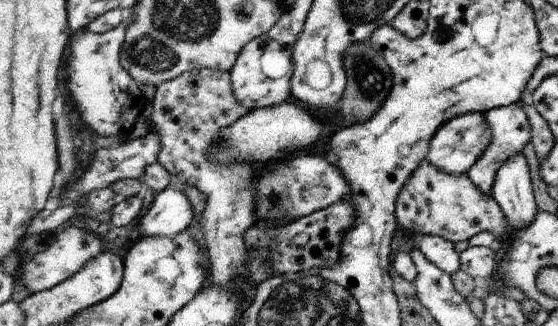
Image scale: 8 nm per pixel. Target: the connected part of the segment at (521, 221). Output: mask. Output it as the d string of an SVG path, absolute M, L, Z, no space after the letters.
M523 153L509 157L499 167L490 195L498 202L505 215L505 235L525 229L535 219L540 208L533 196L529 165Z

